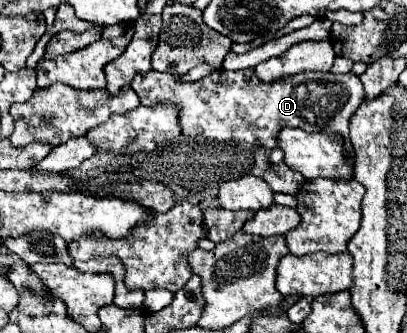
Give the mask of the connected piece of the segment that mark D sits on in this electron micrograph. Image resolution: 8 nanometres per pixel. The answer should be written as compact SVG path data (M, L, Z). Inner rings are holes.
M220 68L212 76L186 84L178 76L150 70L138 74L130 86L142 106L154 106L156 102L176 104L180 108L182 134L186 136L204 136L218 142L242 140L266 148L276 148L276 136L282 128L300 128L304 132L340 134L346 140L346 150L352 152L348 124L364 100L364 88L358 76L332 72L302 72L262 84L254 76L254 68L238 72Z

